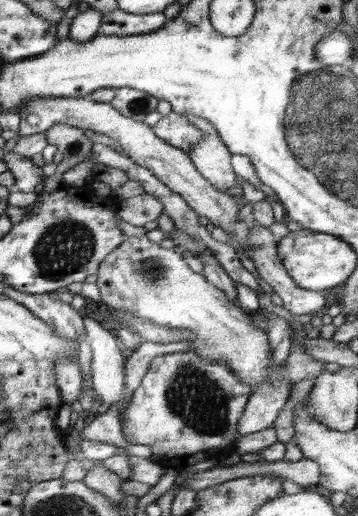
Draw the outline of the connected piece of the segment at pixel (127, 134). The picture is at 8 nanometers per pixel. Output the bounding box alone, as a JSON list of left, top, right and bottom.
[18,97,251,266]

